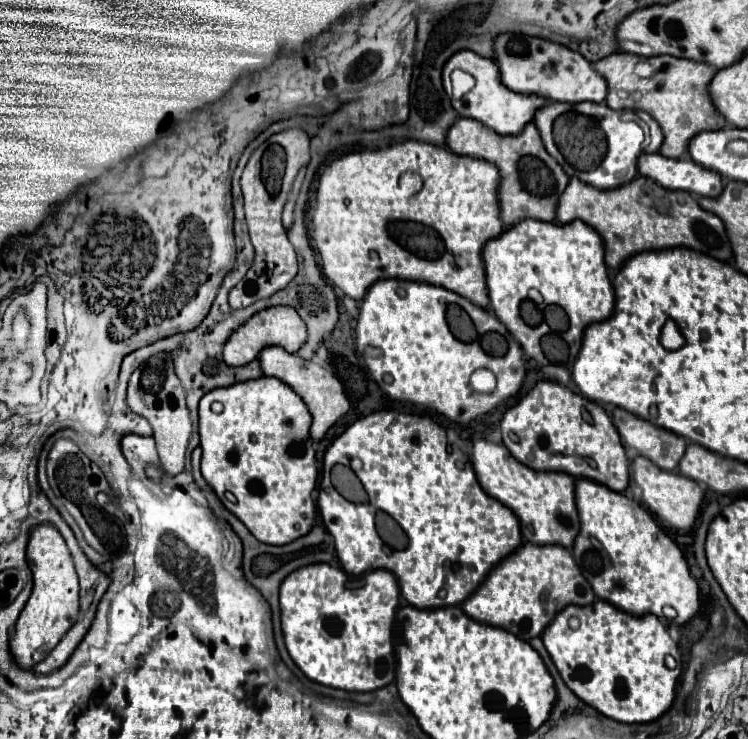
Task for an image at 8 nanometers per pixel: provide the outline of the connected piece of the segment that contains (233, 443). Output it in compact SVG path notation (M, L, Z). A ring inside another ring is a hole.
M256 378L238 382L228 388L208 392L200 400L200 446L202 446L202 474L216 490L222 504L238 516L244 526L264 544L284 546L300 536L306 536L316 520L316 502L312 492L316 488L318 468L314 446L310 442L312 414L302 398L278 378ZM220 402L222 412L212 412L212 404ZM226 492L236 496L236 504L226 498Z

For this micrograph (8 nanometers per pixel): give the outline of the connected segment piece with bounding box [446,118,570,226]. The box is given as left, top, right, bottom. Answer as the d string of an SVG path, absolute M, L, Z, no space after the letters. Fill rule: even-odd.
M460 118L454 128L450 128L448 132L448 138L446 138L446 146L456 152L456 154L462 154L462 156L476 156L476 158L482 158L482 160L488 160L492 164L498 166L500 170L500 176L502 176L502 182L500 182L500 216L504 220L506 226L514 226L518 224L520 220L526 220L526 218L536 218L536 220L544 220L544 222L552 222L556 220L556 206L558 206L558 200L562 196L562 192L566 190L568 186L568 180L570 176L562 170L562 166L546 152L544 144L542 144L542 138L538 134L538 128L530 122L518 136L500 136L496 134L494 130L486 128L482 122L478 120L472 120L472 118Z

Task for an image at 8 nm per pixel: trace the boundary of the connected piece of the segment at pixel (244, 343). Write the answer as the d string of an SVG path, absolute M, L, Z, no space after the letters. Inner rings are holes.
M272 306L252 316L242 328L238 328L224 344L224 362L230 366L246 366L256 360L266 346L282 346L286 352L298 352L306 342L306 324L298 312L290 306Z

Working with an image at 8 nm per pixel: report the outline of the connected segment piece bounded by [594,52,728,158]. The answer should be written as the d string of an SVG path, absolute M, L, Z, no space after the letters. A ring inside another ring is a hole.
M612 54L608 58L602 58L594 64L598 74L608 82L608 98L606 104L614 110L646 110L654 116L654 120L662 126L664 132L664 144L660 148L660 154L666 158L682 158L688 154L688 144L692 136L704 132L704 130L720 130L728 126L726 118L718 112L710 98L710 82L716 74L716 70L708 64L674 58L674 56L654 56L654 58L642 58L636 54ZM646 62L654 68L652 78L640 78L634 68L636 64Z

